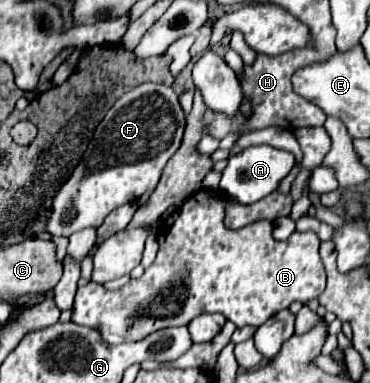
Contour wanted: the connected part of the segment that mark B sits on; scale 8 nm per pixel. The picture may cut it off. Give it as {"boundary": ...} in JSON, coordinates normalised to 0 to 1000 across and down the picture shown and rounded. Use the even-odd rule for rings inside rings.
{"boundary":[[[538,499],[505,520],[478,556],[430,587],[430,661],[419,687],[397,697],[376,728],[354,728],[338,749],[311,760],[295,760],[251,734],[214,749],[197,796],[197,838],[208,849],[262,859],[284,896],[327,901],[349,890],[381,890],[430,859],[511,849],[511,838],[543,817],[597,817],[614,838],[635,843],[635,854],[700,854],[743,817],[781,807],[792,786],[830,796],[873,765],[878,713],[873,687],[862,681],[868,629],[851,606],[797,603],[773,629],[754,634],[732,614],[732,577],[695,577],[689,587],[668,587],[641,603],[614,598],[603,587],[603,546],[608,520],[597,520],[586,499]]]}

